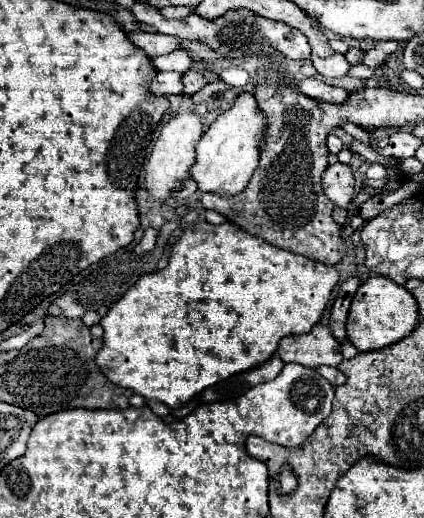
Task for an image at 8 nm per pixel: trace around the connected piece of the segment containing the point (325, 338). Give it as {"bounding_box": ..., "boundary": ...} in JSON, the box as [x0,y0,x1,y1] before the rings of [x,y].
{"bounding_box":[277,325,343,369],"boundary":[[[313,325],[309,333],[303,335],[287,335],[279,341],[277,353],[285,363],[295,361],[305,367],[317,369],[321,365],[337,367],[343,361],[341,345],[331,335],[327,325]]]}

